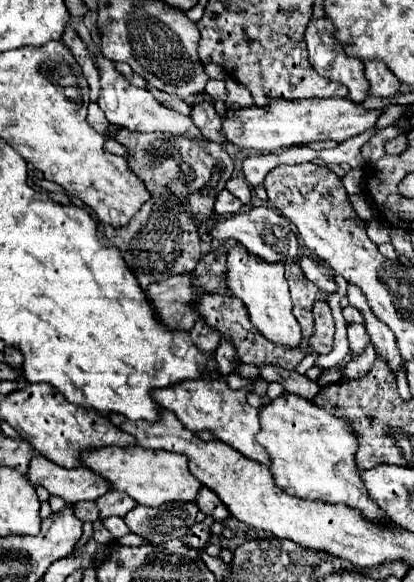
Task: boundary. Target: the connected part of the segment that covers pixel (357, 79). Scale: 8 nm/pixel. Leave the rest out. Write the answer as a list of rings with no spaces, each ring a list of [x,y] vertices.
[[[321,17],[307,25],[305,43],[309,51],[309,63],[313,69],[331,81],[339,81],[349,89],[349,99],[361,103],[367,97],[367,79],[363,61],[345,57],[339,43],[331,37],[331,23]]]

